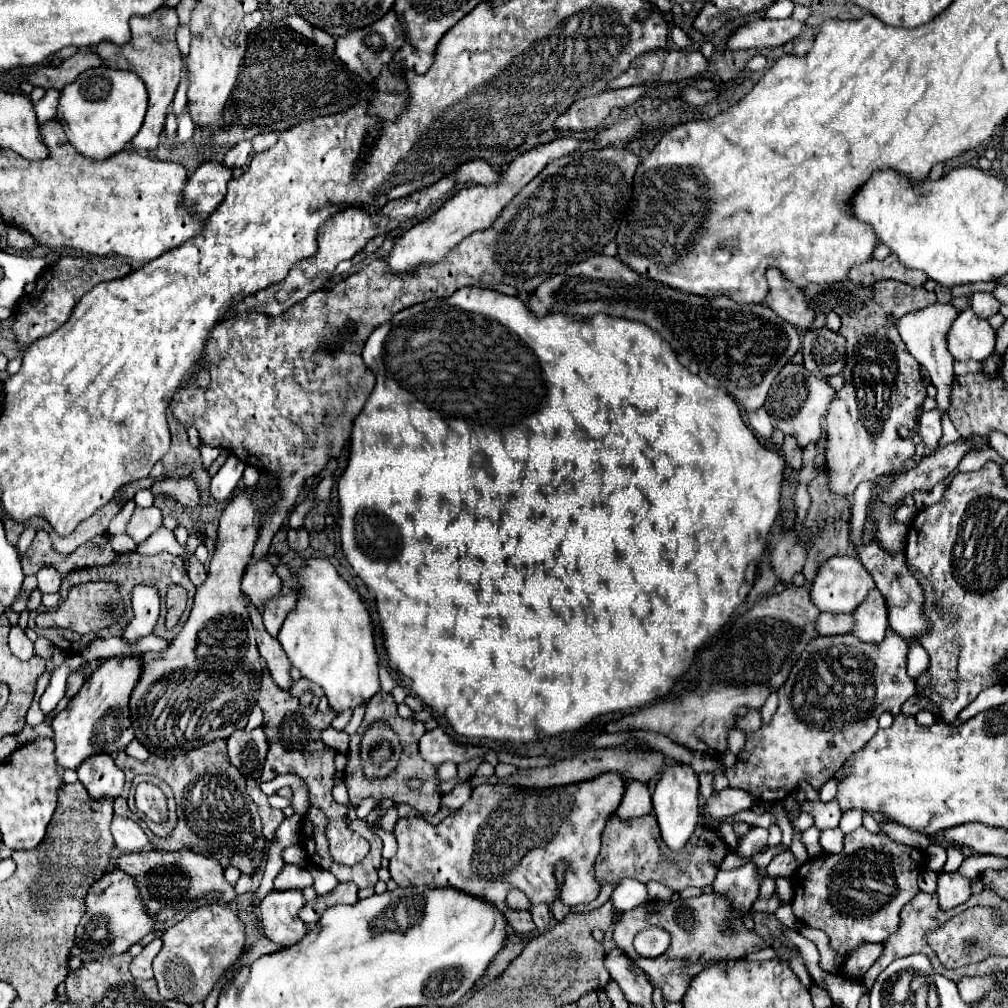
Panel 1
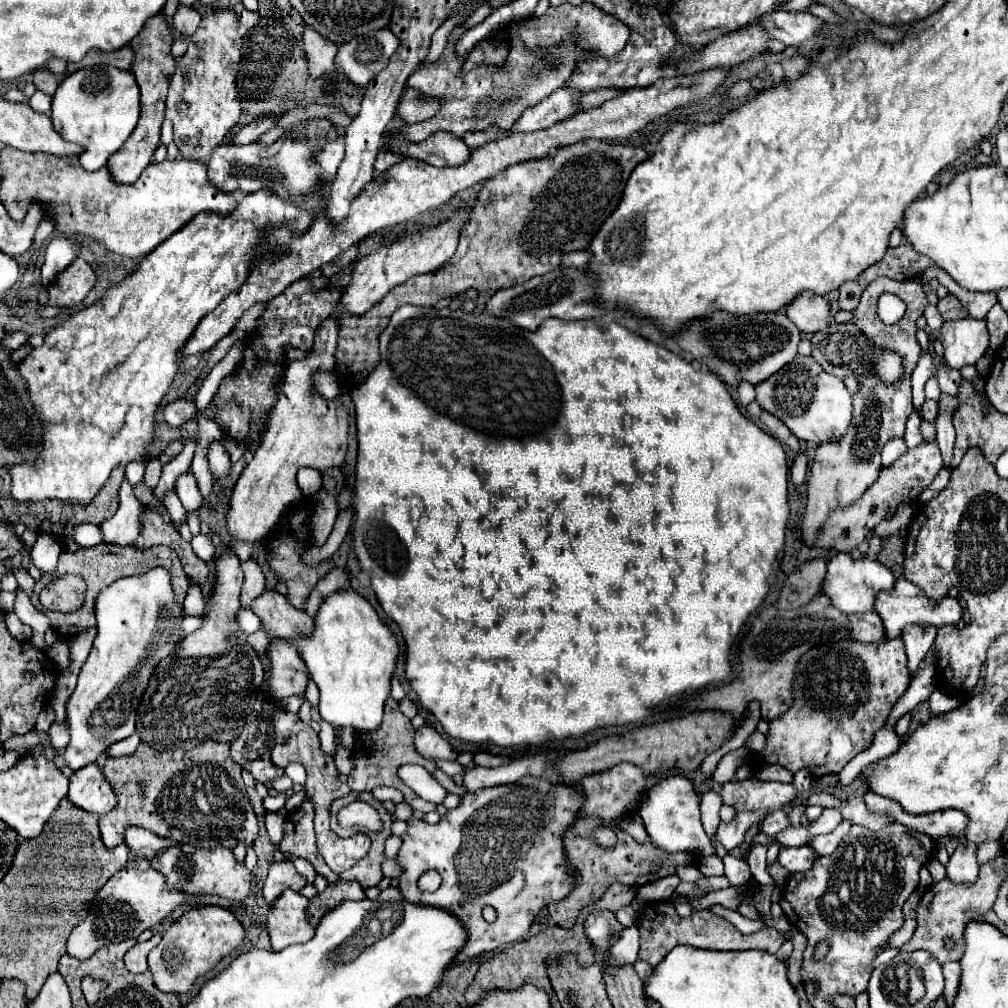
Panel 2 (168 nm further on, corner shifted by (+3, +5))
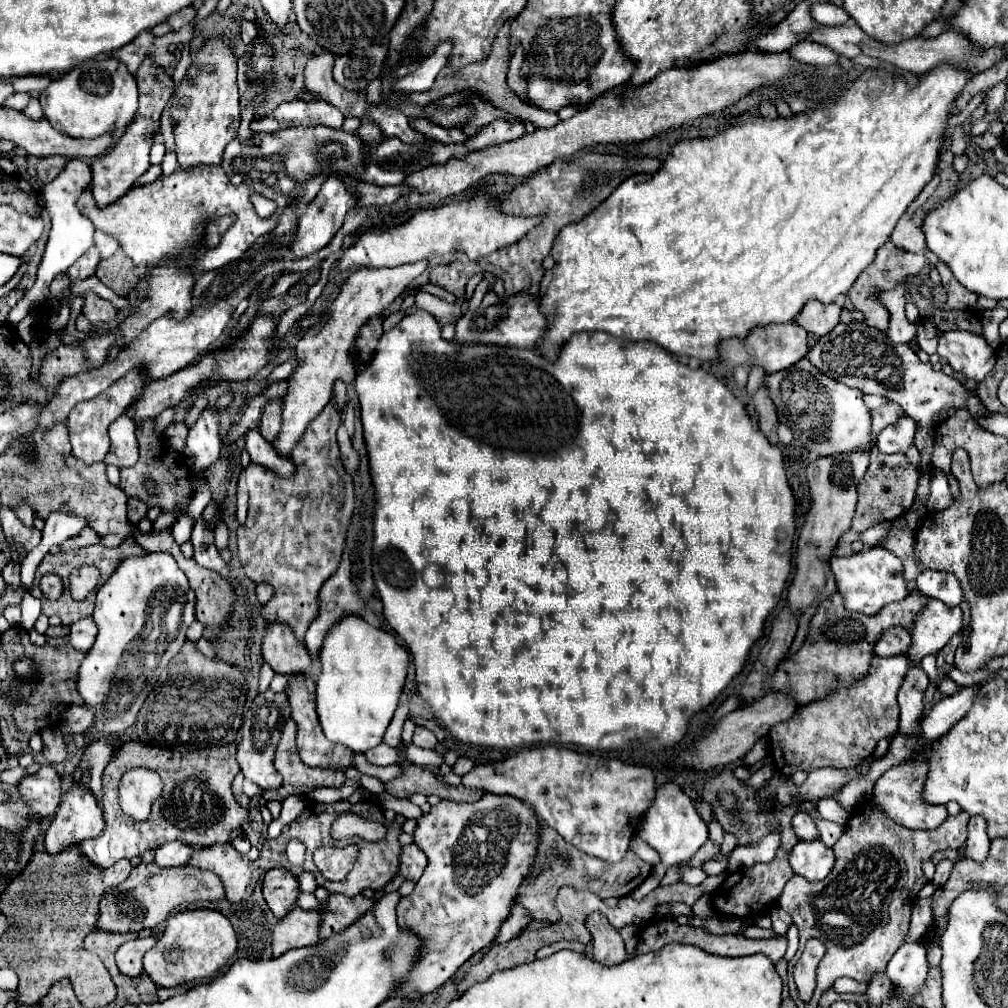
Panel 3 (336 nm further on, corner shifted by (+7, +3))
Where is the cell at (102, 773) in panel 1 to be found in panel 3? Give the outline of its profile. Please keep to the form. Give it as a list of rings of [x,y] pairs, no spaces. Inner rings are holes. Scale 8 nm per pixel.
[[[75,784],[63,794],[63,802],[59,804],[57,814],[49,824],[49,830],[45,834],[45,850],[51,852],[51,854],[57,854],[57,852],[61,852],[63,848],[67,848],[71,844],[79,844],[85,838],[93,838],[93,836],[101,834],[103,828],[105,828],[103,806],[97,802],[97,798],[93,796],[89,786]]]

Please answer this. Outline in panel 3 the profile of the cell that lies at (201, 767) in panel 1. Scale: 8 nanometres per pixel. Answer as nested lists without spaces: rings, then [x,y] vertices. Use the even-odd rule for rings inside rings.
[[[141,740],[123,744],[103,772],[101,804],[105,808],[105,830],[99,836],[81,842],[81,852],[99,868],[109,868],[121,858],[135,858],[145,850],[153,850],[171,840],[179,840],[189,846],[213,846],[225,844],[235,836],[243,836],[243,822],[249,820],[249,812],[235,800],[231,790],[231,782],[237,772],[239,764],[235,760],[235,744],[191,750],[185,754],[155,748]],[[137,766],[155,770],[163,780],[163,794],[153,802],[151,816],[145,822],[125,816],[117,806],[117,786],[121,776]]]

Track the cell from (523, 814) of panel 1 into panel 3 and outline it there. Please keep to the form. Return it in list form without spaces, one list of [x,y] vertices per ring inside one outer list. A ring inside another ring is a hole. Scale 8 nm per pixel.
[[[485,792],[481,800],[473,804],[441,800],[429,814],[419,818],[413,832],[413,844],[425,852],[429,862],[415,890],[399,900],[397,920],[401,928],[417,932],[425,944],[421,950],[421,960],[409,974],[409,980],[401,986],[401,992],[409,994],[411,990],[419,990],[427,994],[445,984],[465,960],[495,942],[501,924],[507,920],[511,906],[515,904],[519,886],[531,874],[539,844],[539,818],[533,806],[517,800],[515,796]]]

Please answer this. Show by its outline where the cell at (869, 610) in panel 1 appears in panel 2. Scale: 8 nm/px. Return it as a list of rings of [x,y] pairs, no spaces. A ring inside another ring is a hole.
[[[899,578],[895,582],[895,588],[891,592],[881,592],[875,600],[875,612],[881,616],[883,620],[883,626],[885,626],[885,634],[889,638],[899,638],[903,634],[903,630],[909,626],[909,624],[917,624],[917,626],[933,626],[933,628],[941,628],[941,626],[947,626],[947,624],[957,624],[961,620],[961,614],[963,614],[963,608],[961,604],[951,598],[951,596],[945,596],[943,600],[939,602],[933,602],[931,598],[925,596],[925,592],[915,586],[913,582],[905,580],[905,578]]]

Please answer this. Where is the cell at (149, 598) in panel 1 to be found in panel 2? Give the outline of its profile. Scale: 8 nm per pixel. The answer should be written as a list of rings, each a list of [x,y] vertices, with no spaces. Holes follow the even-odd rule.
[[[157,566],[141,576],[129,576],[109,584],[109,588],[101,590],[101,594],[97,596],[95,614],[97,614],[97,638],[93,642],[93,650],[89,652],[87,662],[79,670],[77,688],[67,702],[67,722],[71,730],[71,742],[65,748],[65,760],[71,770],[79,770],[91,762],[97,762],[107,746],[135,732],[137,708],[149,684],[149,678],[153,676],[153,670],[163,658],[167,658],[167,654],[175,652],[175,648],[183,640],[181,622],[185,612],[183,606],[175,600],[171,574],[163,566]]]

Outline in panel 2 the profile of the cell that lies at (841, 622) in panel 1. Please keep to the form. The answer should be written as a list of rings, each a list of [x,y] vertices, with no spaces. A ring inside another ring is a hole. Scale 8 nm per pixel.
[[[877,612],[867,614],[851,614],[849,616],[849,628],[853,630],[853,640],[859,642],[883,642],[885,640],[885,628]]]

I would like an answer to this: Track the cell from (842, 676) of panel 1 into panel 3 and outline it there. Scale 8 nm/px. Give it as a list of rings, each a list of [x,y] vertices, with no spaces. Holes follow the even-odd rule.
[[[905,654],[889,658],[871,658],[867,676],[853,680],[851,684],[841,684],[835,692],[829,692],[825,698],[813,700],[797,712],[777,724],[775,730],[785,730],[783,738],[775,742],[779,750],[777,764],[787,770],[813,770],[813,768],[853,768],[871,756],[877,742],[897,732],[899,728],[899,704],[897,692],[909,668]]]

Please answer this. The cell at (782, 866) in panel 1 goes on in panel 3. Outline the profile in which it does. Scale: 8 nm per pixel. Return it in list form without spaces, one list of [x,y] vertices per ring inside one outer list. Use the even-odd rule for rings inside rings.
[[[819,840],[797,842],[789,852],[789,864],[795,874],[817,882],[823,880],[833,868],[833,850]]]

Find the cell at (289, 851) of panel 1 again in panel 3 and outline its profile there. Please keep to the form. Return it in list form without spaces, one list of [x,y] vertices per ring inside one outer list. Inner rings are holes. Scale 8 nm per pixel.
[[[301,872],[297,880],[299,880],[299,886],[301,886],[301,892],[315,892],[317,882],[315,882],[315,876],[311,872]]]

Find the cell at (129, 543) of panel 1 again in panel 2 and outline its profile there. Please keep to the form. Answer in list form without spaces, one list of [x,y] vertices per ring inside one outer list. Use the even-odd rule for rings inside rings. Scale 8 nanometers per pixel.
[[[87,522],[87,524],[75,526],[71,538],[73,542],[79,542],[79,546],[95,546],[101,542],[101,532],[99,532],[99,526]]]

